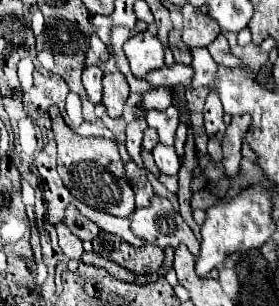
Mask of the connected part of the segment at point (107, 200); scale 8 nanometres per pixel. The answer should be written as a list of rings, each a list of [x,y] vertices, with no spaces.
[[[57,105],[49,107],[49,115],[59,147],[59,177],[69,193],[97,211],[105,211],[115,217],[129,217],[135,209],[135,193],[127,183],[125,163],[119,157],[117,143],[113,139],[83,139],[81,135],[75,135],[63,121]]]

